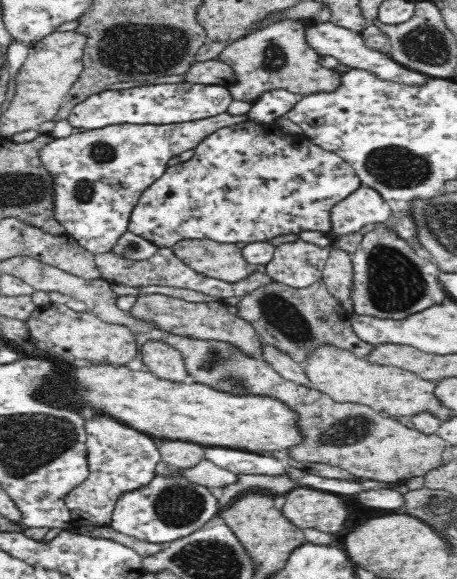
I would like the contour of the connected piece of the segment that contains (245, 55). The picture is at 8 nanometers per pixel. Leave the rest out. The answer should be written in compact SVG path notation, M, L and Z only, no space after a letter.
M305 19L277 21L226 44L218 58L230 65L236 74L236 82L228 86L233 100L252 103L263 93L274 89L286 89L294 94L326 93L336 90L341 74L335 69L320 65L320 55L308 45L306 30L313 23Z

